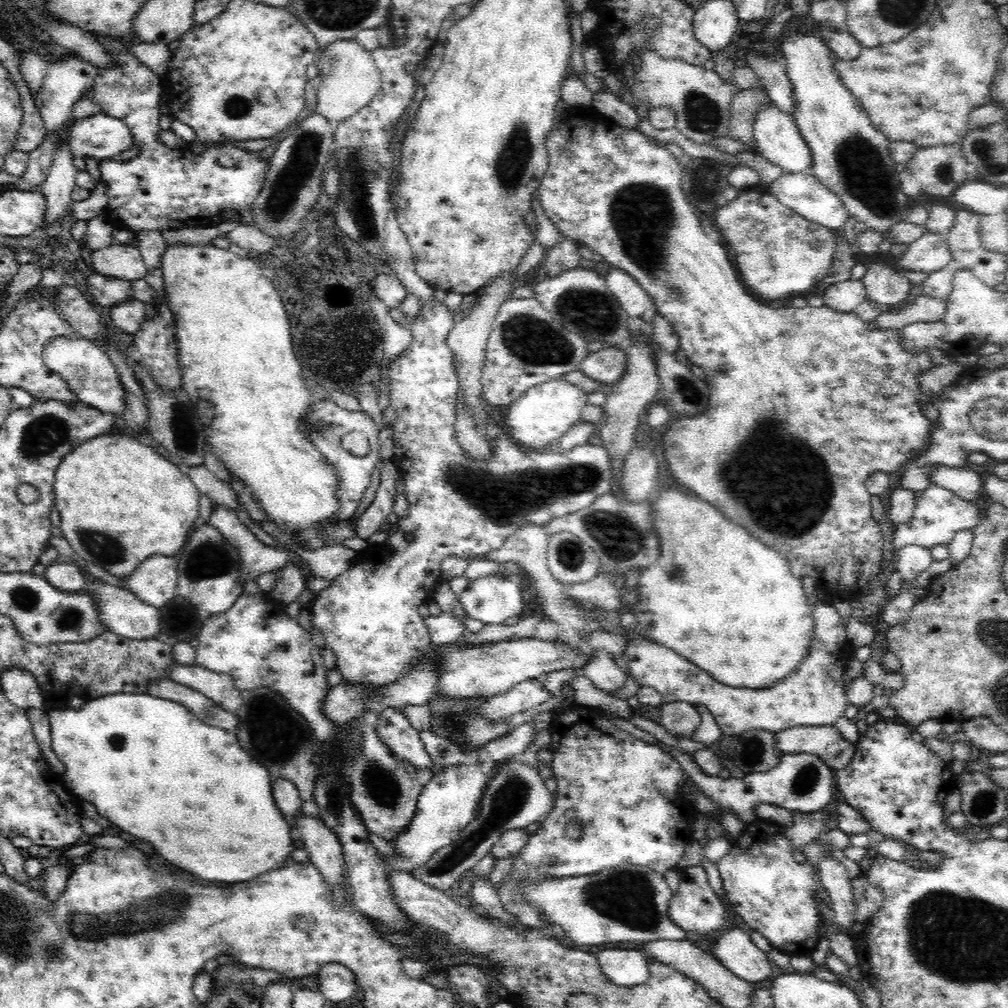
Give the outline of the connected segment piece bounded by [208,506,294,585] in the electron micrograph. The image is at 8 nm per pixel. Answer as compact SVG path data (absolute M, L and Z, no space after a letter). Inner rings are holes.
M213 506L213 508L214 510L209 518L208 524L217 528L225 538L225 542L235 546L239 552L240 581L242 581L242 585L246 584L248 580L257 582L260 579L260 575L271 574L272 572L281 570L288 561L293 560L294 556L290 552L286 552L286 550L282 552L260 541L258 536L252 531L252 528L238 519L236 511L230 510L225 506Z

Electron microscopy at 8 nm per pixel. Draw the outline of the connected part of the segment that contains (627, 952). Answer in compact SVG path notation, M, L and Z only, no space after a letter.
M608 948L596 950L601 971L618 986L644 984L649 977L648 958L636 948Z

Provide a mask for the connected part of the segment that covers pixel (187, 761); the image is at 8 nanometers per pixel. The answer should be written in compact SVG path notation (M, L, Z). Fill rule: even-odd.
M148 692L142 694L105 694L92 700L87 699L80 710L67 707L66 709L48 710L50 728L52 731L52 749L58 758L64 763L62 785L76 796L79 800L90 800L96 810L106 816L114 826L120 830L138 836L146 842L150 842L153 848L158 850L158 856L164 856L166 863L178 872L194 874L194 879L210 880L210 882L244 882L256 878L269 870L280 868L289 864L292 860L290 854L294 852L294 843L290 833L290 824L285 816L276 806L273 797L272 780L268 776L268 770L254 762L238 744L236 736L231 731L222 728L214 728L211 724L200 722L184 706L178 702L150 695Z

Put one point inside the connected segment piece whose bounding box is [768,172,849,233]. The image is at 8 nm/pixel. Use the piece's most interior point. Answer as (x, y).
(803, 193)

